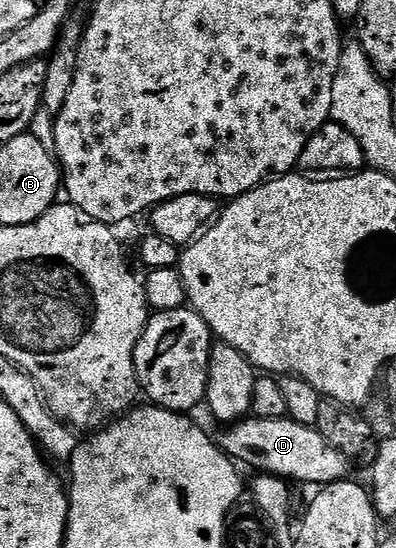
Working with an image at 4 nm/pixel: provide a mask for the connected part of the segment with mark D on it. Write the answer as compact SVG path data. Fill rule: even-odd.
M246 418L230 423L226 427L229 429L222 434L221 440L219 439L219 447L222 448L226 456L234 461L240 462L242 465L244 465L243 463L250 464L251 467L257 468L253 470L261 474L280 476L286 482L298 480L301 484L324 486L326 484L334 484L337 480L346 479L350 475L351 462L343 454L339 454L339 450L335 450L335 446L331 446L331 442L327 442L327 438L323 438L323 434L319 434L316 427L309 425L308 428L307 425L300 424L299 421L293 419Z

